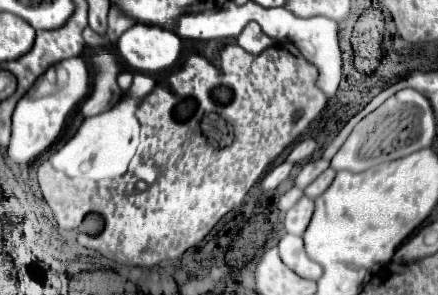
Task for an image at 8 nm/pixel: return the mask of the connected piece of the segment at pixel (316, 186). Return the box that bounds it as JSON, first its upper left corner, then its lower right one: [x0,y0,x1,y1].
[305,168,335,198]

